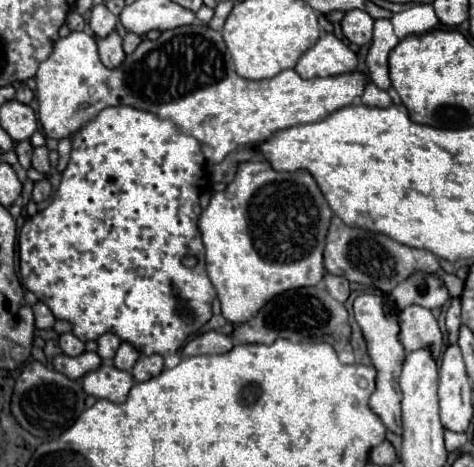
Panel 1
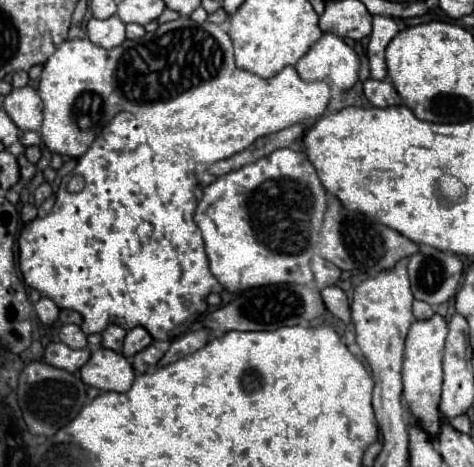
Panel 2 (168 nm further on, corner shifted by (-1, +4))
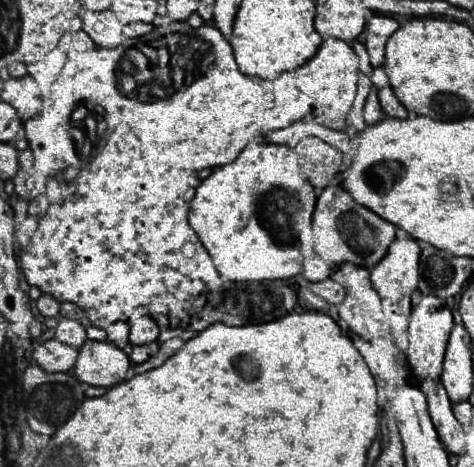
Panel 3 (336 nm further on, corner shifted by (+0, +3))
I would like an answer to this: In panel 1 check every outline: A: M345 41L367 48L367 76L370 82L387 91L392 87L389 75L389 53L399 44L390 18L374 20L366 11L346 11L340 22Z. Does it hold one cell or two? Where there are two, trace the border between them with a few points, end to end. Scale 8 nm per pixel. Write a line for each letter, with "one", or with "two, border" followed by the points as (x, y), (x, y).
A: two, border (374, 20), (372, 39), (368, 47)

